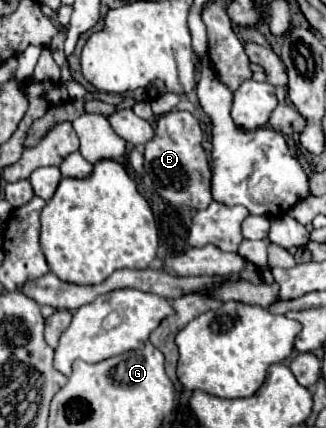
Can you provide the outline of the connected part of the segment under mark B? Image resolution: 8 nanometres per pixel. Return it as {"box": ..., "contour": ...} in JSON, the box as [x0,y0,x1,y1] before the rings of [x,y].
{"box":[145,112,211,210],"contour":[[[169,112],[157,118],[155,138],[145,144],[145,172],[155,184],[157,194],[169,206],[189,206],[205,210],[211,202],[211,168],[207,154],[201,146],[203,130],[191,112]]]}

